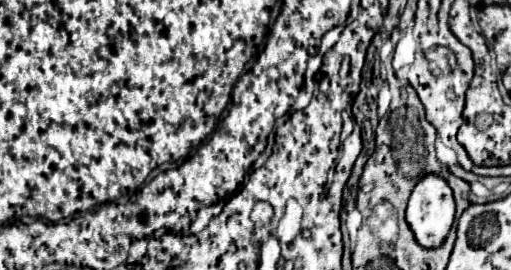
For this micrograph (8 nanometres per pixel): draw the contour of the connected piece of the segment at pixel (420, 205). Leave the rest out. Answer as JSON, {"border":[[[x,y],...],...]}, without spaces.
{"border":[[[428,174],[424,176],[412,196],[410,196],[410,202],[408,202],[408,208],[406,208],[406,220],[416,236],[416,242],[422,246],[422,248],[438,248],[442,246],[442,242],[446,240],[450,228],[452,228],[452,222],[454,222],[454,214],[456,214],[456,206],[454,206],[454,196],[452,196],[452,190],[448,186],[448,182],[442,178],[442,176],[436,176],[436,174]]]}

